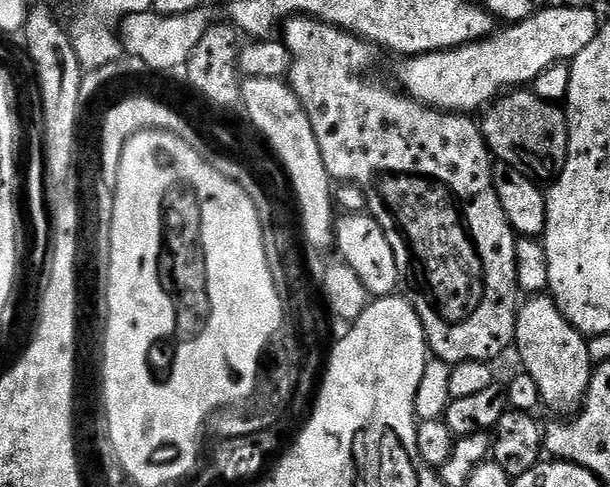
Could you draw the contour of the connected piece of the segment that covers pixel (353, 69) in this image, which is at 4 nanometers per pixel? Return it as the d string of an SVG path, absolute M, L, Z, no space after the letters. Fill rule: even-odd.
M298 16L290 18L284 23L283 31L285 30L285 36L283 36L284 46L291 56L291 64L289 65L289 73L287 75L287 83L290 89L293 90L295 96L300 100L302 108L305 110L307 116L310 118L311 128L314 129L315 140L318 141L319 151L322 152L323 164L326 165L326 170L329 173L331 179L336 180L338 183L353 183L362 190L365 194L365 206L368 213L373 215L374 220L379 224L379 228L383 228L383 232L387 236L387 244L391 244L391 252L395 252L395 264L399 268L399 283L402 287L409 286L407 291L407 297L410 304L415 308L415 312L419 316L419 320L423 324L425 329L425 341L429 343L429 349L432 357L441 358L445 362L450 364L456 364L459 362L488 362L492 363L493 358L497 358L505 349L514 345L517 336L517 311L519 309L519 291L517 288L517 269L515 268L515 248L517 247L518 235L513 233L511 224L507 220L507 216L503 212L503 208L499 204L499 196L495 192L495 184L493 183L493 167L495 165L495 159L490 151L489 145L485 143L485 135L481 133L481 127L476 121L472 122L472 117L466 116L461 112L446 112L444 110L434 110L431 106L425 106L421 102L417 102L414 98L410 98L408 94L404 92L398 92L396 89L388 90L385 86L380 86L377 82L364 82L361 77L368 72L373 66L373 53L375 53L375 47L373 43L365 41L363 38L358 38L356 34L349 34L345 30L341 30L337 26L332 26L326 22L319 21L318 18L306 18L304 16Z

